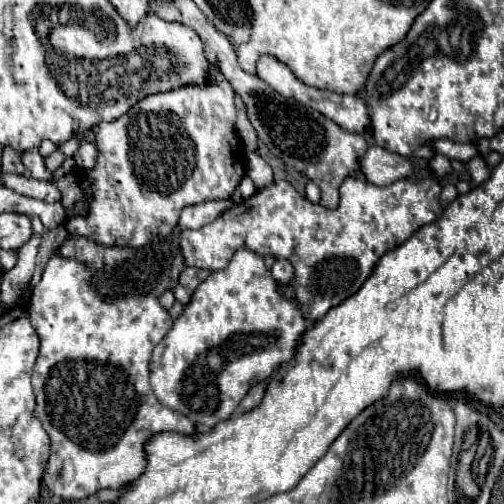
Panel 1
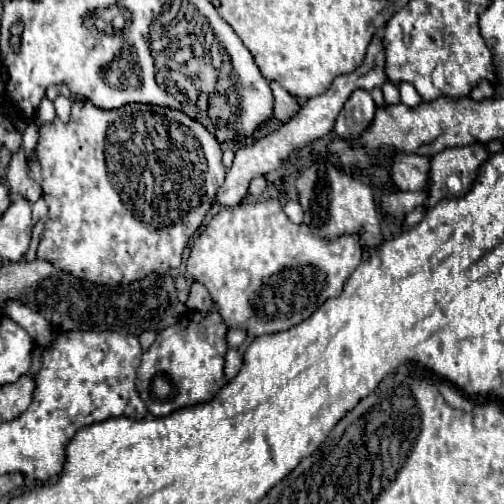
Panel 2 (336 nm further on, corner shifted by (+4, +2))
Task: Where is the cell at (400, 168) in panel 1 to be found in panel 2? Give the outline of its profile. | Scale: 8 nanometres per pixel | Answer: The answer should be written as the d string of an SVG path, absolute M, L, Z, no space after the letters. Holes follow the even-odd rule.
M472 144L466 148L448 148L440 154L434 154L430 158L430 198L426 200L426 206L432 208L436 202L448 198L446 180L448 176L456 174L462 182L462 195L466 194L476 178L476 172L480 168L480 162L488 158L488 150L484 144Z

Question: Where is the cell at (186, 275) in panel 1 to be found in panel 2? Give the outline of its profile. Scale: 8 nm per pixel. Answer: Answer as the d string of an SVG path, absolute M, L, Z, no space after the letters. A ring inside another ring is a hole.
M192 282L186 306L188 306L190 310L202 312L202 314L206 314L206 312L210 310L210 306L212 306L212 298L210 298L208 290L206 290L206 288L204 288L200 282Z

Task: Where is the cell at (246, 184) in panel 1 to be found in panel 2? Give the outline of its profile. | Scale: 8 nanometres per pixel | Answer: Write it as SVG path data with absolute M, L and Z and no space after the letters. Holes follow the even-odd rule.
M270 82L270 88L272 88L272 94L274 94L272 118L280 120L280 122L288 122L298 112L298 102L278 82Z

